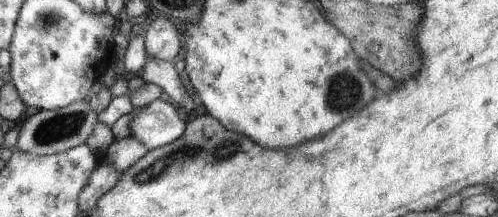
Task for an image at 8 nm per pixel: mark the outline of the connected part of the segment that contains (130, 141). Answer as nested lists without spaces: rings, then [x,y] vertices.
[[[128,136],[122,140],[115,140],[105,150],[97,154],[100,161],[109,163],[119,172],[125,172],[131,165],[134,165],[141,157],[148,153],[148,148],[139,142],[134,136]]]

